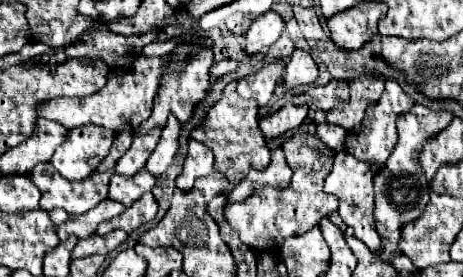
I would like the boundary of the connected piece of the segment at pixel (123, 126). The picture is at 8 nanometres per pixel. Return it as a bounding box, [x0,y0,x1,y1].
[36,56,160,132]

